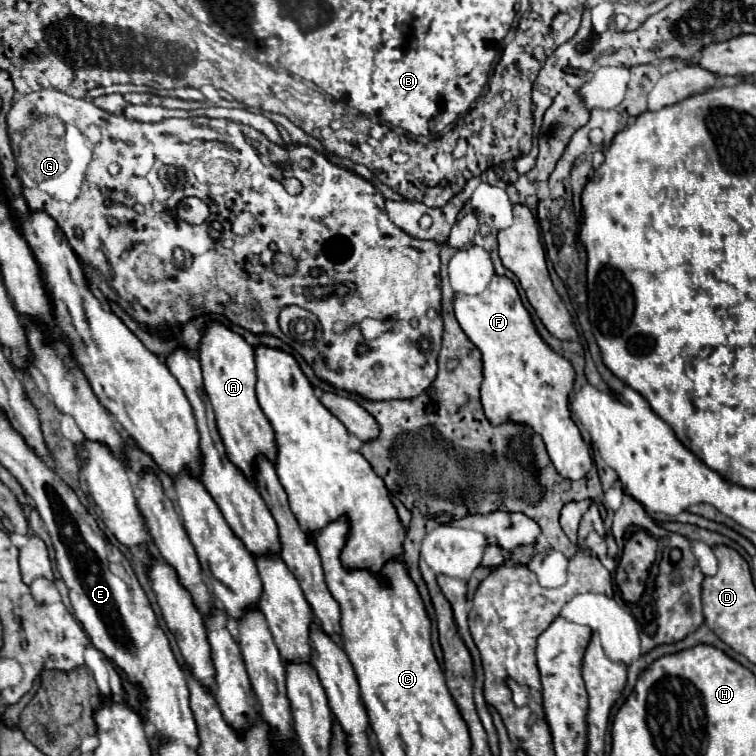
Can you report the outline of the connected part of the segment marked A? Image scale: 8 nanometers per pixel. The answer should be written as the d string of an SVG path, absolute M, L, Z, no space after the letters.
M209 321L203 329L199 343L199 361L203 369L203 387L215 411L217 429L225 443L229 459L247 475L253 477L255 457L265 453L275 461L275 437L269 429L269 421L261 413L255 397L255 357L253 347L233 329L225 327L219 321Z

